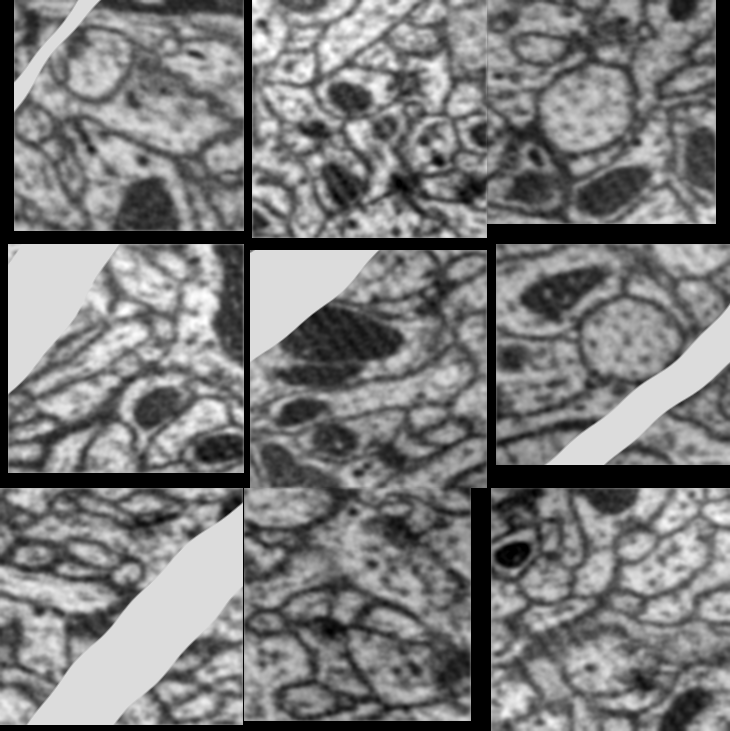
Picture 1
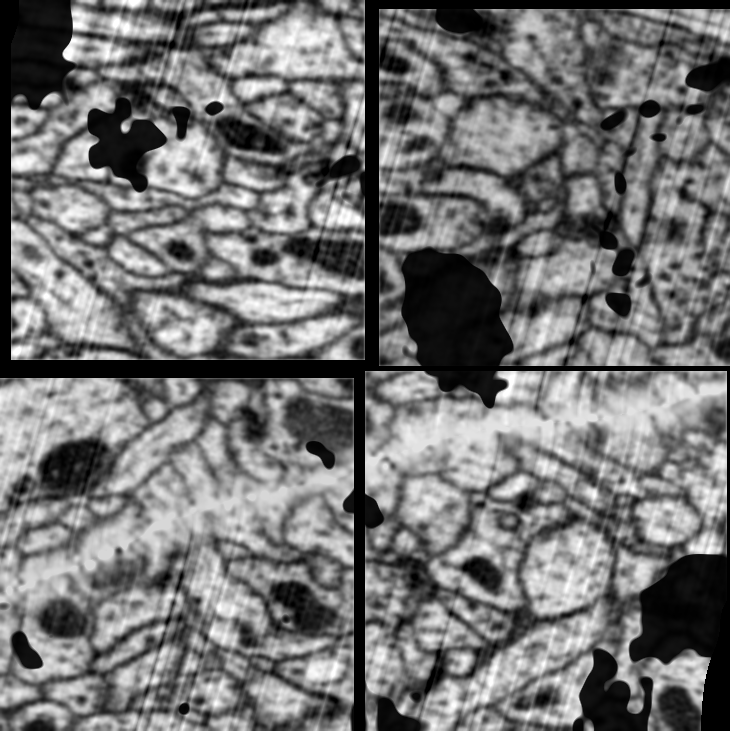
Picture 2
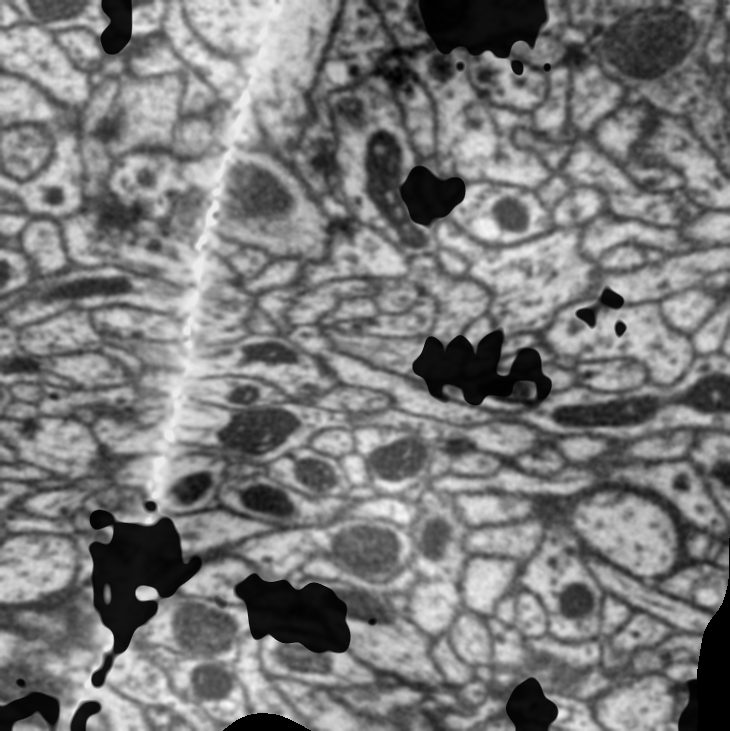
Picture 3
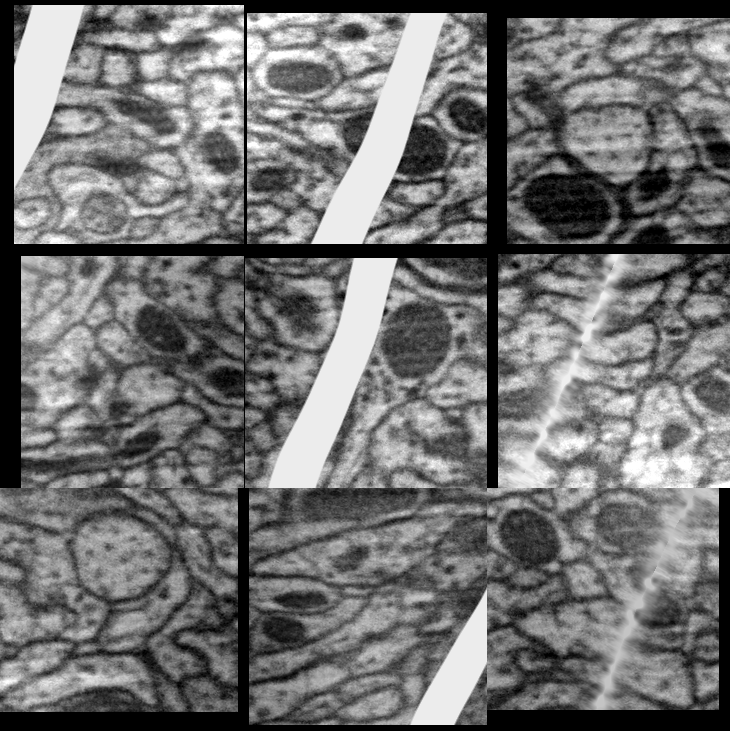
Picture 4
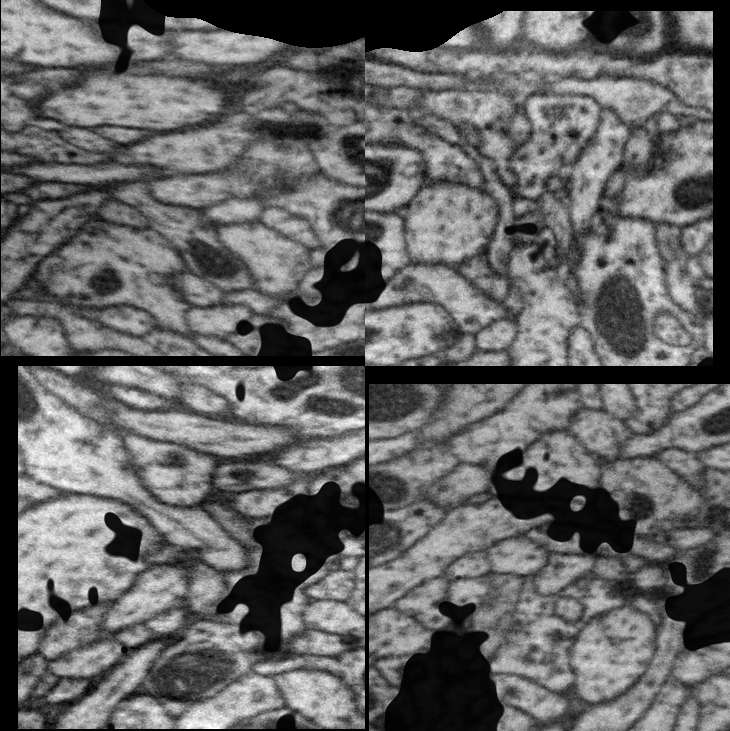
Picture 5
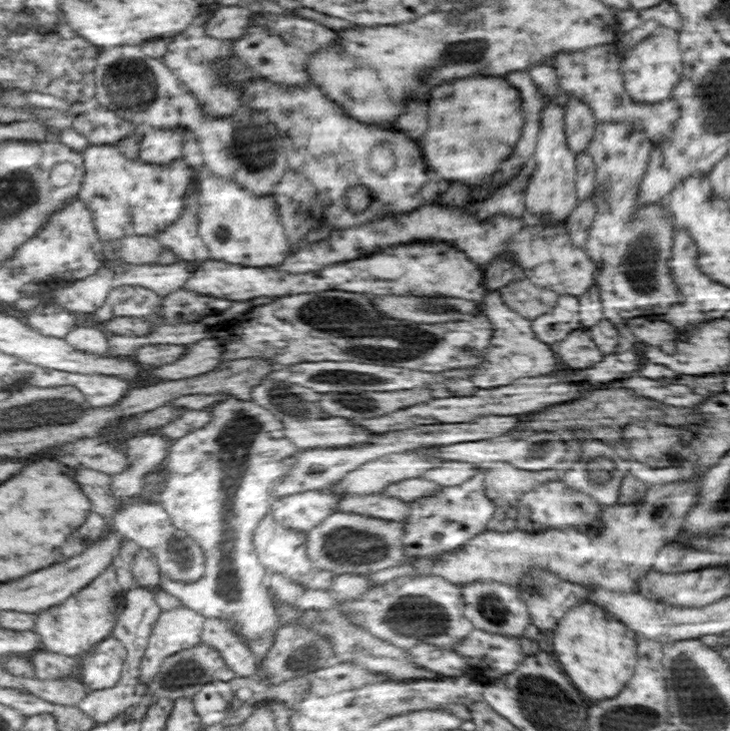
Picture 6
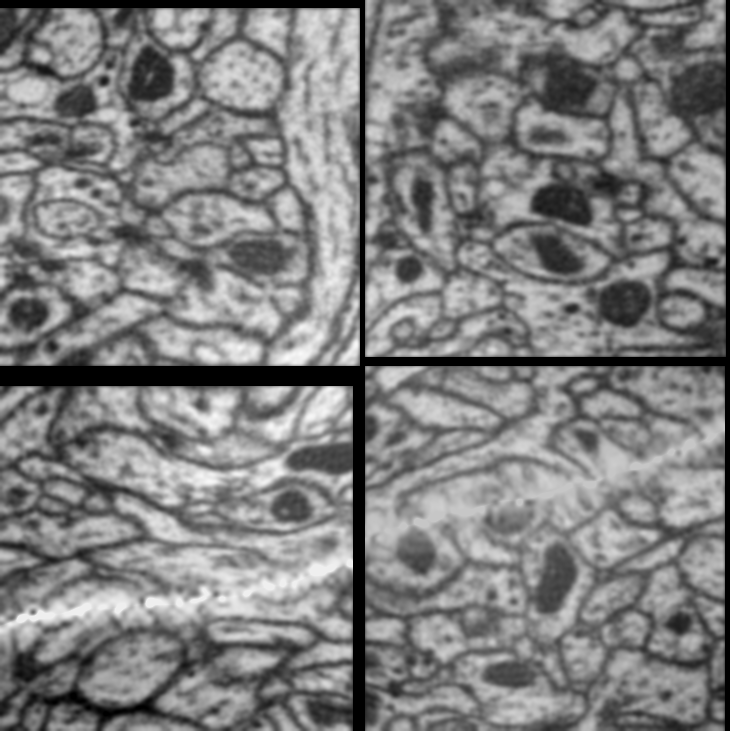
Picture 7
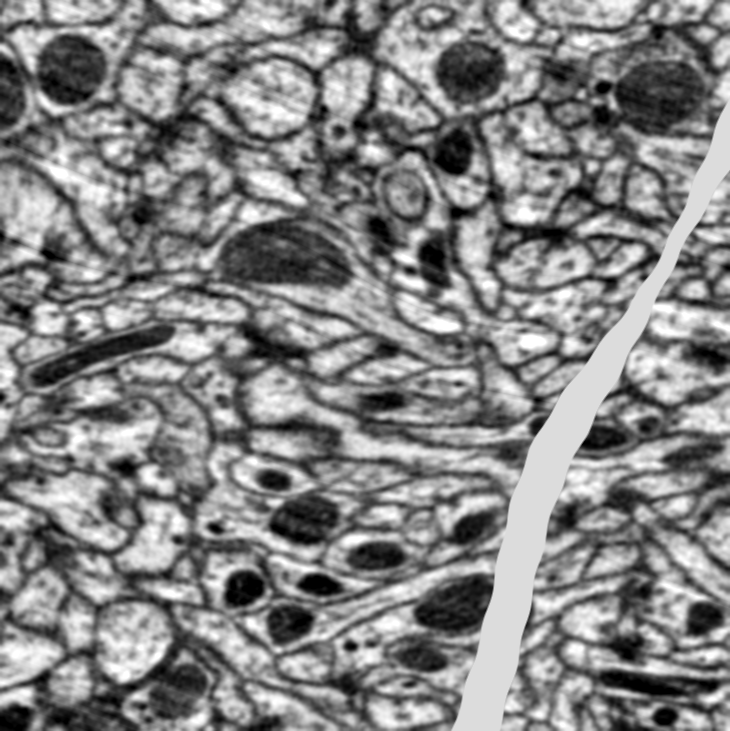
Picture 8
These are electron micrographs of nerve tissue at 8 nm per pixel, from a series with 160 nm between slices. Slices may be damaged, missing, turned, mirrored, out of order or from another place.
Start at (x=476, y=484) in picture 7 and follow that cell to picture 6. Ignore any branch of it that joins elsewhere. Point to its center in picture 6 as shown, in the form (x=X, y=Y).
(x=281, y=552)

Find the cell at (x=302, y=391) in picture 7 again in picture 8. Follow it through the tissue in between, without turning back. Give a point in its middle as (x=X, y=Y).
(x=298, y=527)

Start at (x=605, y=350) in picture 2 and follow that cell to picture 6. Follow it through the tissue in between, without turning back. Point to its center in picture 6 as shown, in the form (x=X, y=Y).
(x=579, y=352)

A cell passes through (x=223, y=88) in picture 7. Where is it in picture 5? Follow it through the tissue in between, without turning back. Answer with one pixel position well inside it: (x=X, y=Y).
(x=444, y=222)

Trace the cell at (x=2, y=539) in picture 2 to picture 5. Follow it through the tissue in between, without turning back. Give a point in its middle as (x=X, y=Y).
(x=80, y=629)

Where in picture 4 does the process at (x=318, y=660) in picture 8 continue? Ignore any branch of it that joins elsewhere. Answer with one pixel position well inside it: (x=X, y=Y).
(x=422, y=193)

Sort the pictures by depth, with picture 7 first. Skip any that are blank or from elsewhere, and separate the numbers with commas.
7, 3, 8, 4, 6, 1, 5, 2

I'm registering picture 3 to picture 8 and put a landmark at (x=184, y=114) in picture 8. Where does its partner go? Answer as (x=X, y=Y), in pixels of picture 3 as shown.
(x=149, y=39)

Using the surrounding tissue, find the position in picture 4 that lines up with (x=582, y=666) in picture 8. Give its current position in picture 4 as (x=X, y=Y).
(x=150, y=433)

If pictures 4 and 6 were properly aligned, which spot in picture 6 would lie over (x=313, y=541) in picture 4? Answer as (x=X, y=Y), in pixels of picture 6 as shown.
(x=373, y=336)

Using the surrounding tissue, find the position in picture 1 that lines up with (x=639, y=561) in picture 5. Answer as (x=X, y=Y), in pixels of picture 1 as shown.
(x=614, y=4)

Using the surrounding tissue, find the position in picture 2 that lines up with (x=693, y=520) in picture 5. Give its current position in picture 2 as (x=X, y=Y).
(x=651, y=442)

